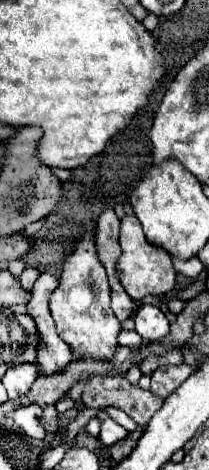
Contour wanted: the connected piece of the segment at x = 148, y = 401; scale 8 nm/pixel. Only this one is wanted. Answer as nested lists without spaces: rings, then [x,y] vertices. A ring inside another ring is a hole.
[[[124,374],[118,376],[92,376],[82,394],[82,406],[100,410],[104,406],[116,406],[124,410],[138,426],[146,426],[164,400],[154,396],[150,390],[132,386]]]

